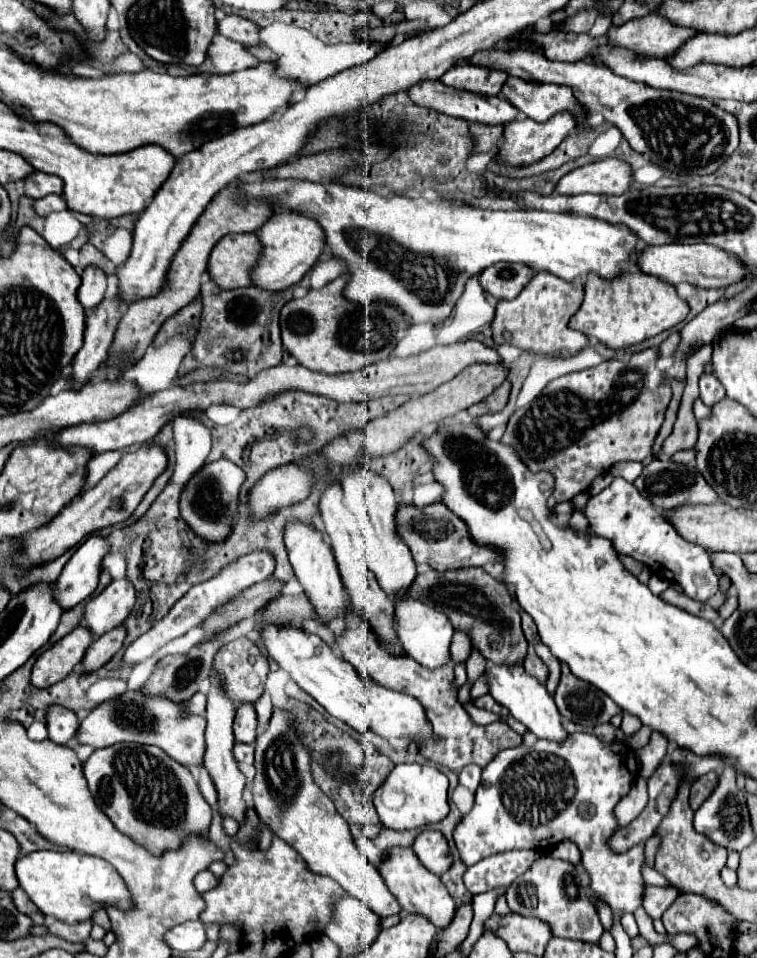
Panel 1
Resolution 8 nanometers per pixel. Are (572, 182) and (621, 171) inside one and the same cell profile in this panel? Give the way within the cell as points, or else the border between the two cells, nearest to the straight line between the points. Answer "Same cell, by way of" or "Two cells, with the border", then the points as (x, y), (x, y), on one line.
Same cell, by way of (597, 173), (613, 171)

